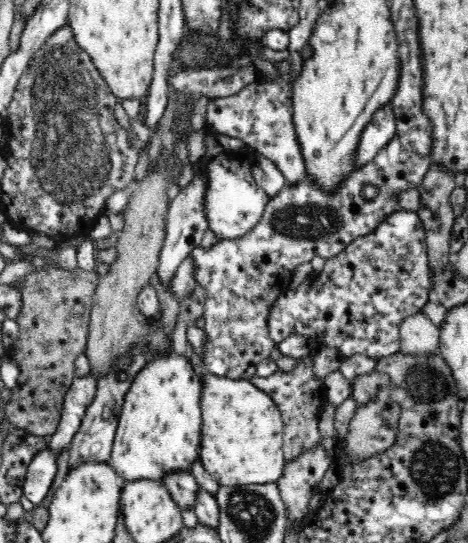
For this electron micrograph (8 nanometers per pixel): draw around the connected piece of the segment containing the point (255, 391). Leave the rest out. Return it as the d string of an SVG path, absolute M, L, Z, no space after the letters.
M190 350L185 354L202 384L200 407L203 426L199 457L205 470L221 486L276 483L283 474L286 460L282 449L285 423L275 401L264 390L259 390L251 380L225 378L203 371L202 360L197 358L197 354Z

